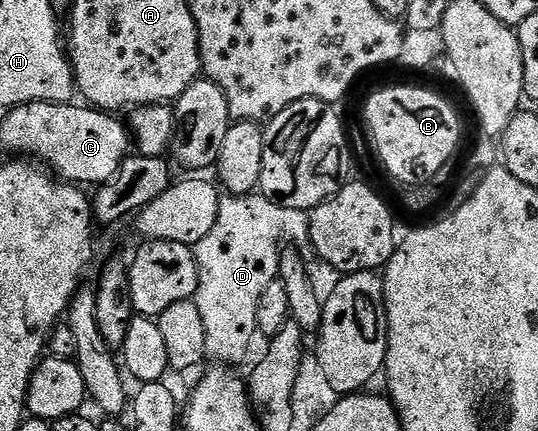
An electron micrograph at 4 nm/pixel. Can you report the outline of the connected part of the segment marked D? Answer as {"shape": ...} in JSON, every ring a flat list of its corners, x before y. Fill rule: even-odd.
{"shape":[[224,194,215,227,193,247,199,268,199,287,194,297,207,330,206,358,237,367,249,353,257,333,257,316,269,284,279,277,285,237,298,250,311,246,309,213,288,209,260,195]]}

